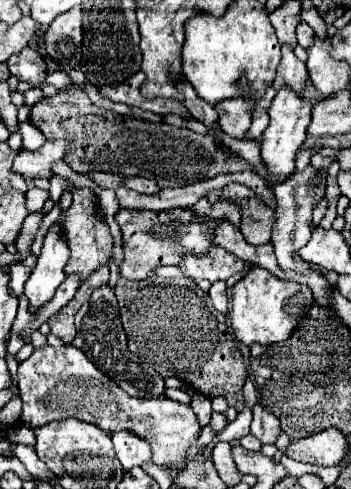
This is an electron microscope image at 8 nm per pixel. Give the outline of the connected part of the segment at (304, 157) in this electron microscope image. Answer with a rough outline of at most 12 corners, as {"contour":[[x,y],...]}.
{"contour":[[310,148],[296,155],[296,171],[309,165],[321,148]]}

